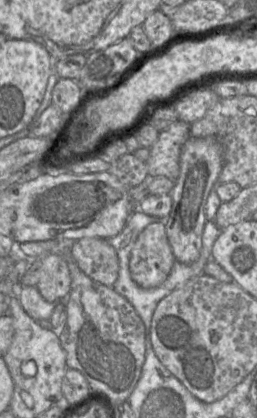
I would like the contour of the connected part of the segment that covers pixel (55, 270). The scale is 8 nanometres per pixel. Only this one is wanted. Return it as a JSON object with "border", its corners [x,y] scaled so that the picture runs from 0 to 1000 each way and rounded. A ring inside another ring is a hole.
{"border":[[[226,605],[160,615],[156,667],[140,682],[163,711],[191,720],[233,720],[265,711],[276,660],[257,622]]]}

